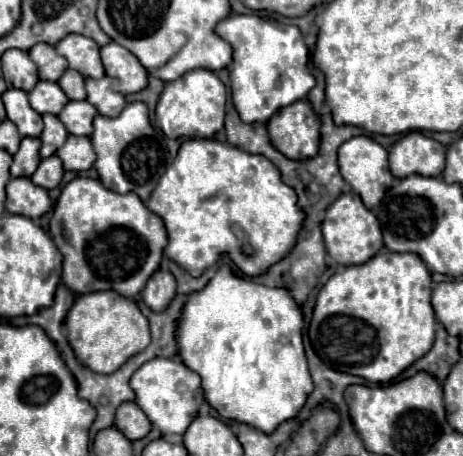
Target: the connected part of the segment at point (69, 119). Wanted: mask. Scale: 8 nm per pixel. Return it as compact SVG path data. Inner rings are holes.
M70 101L64 105L64 109L58 117L66 125L68 133L90 135L92 133L92 121L94 121L96 113L98 111L88 101Z

